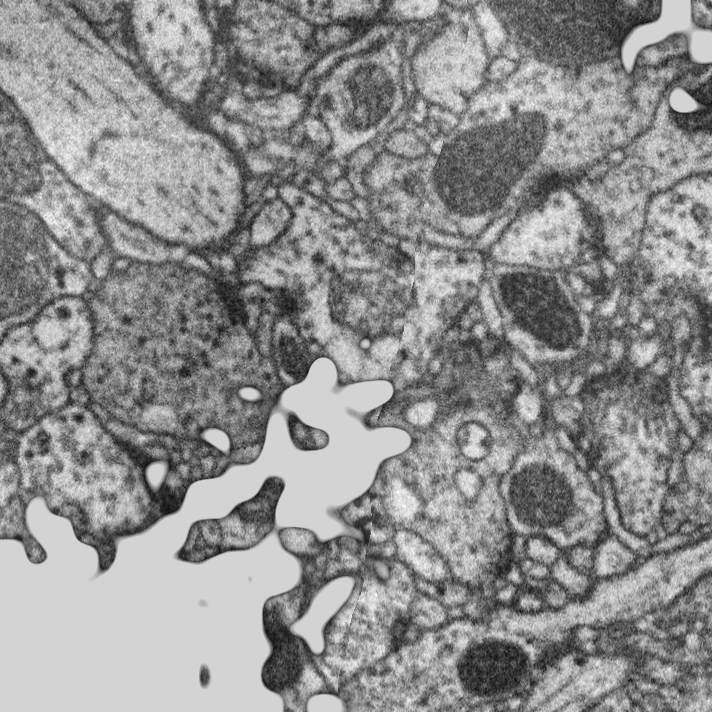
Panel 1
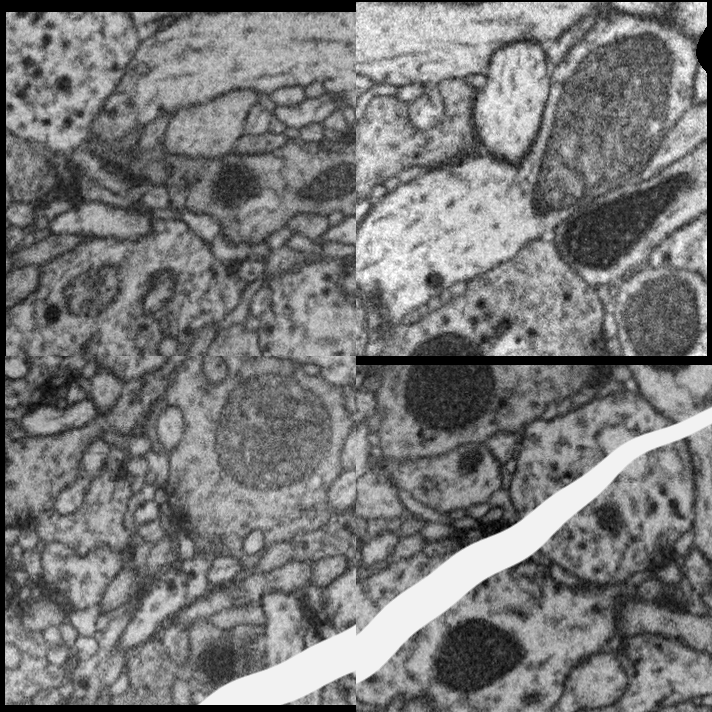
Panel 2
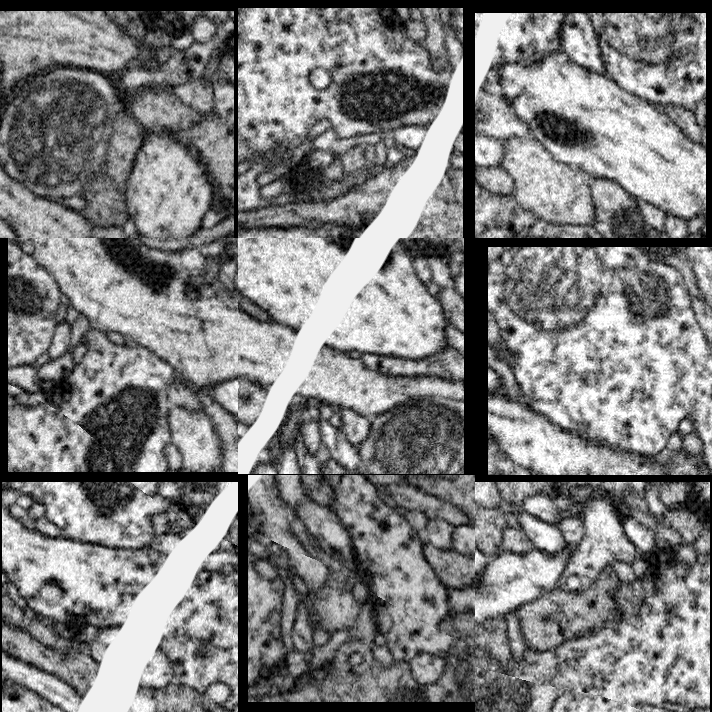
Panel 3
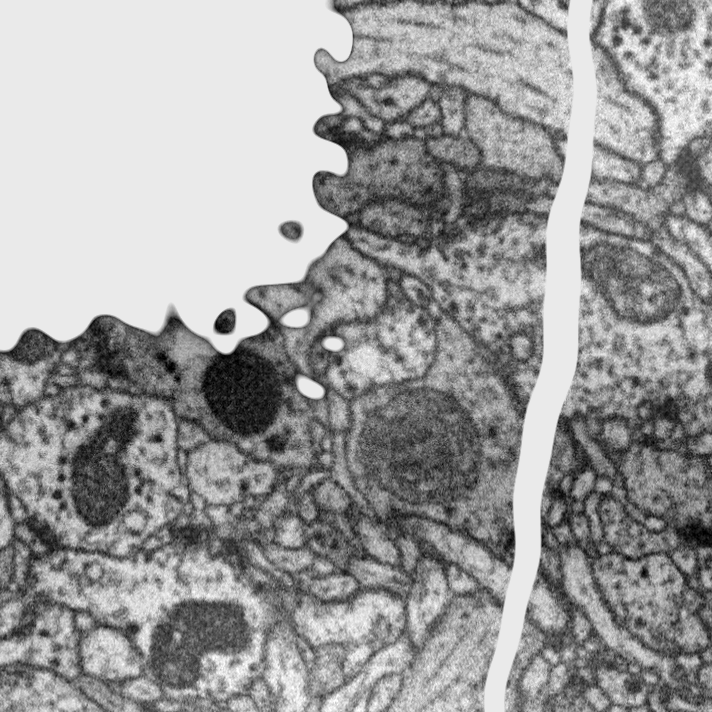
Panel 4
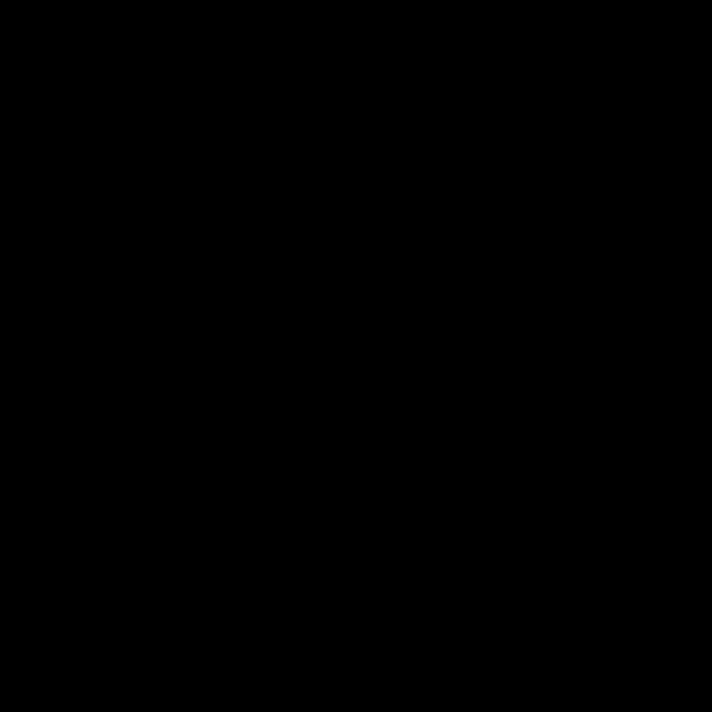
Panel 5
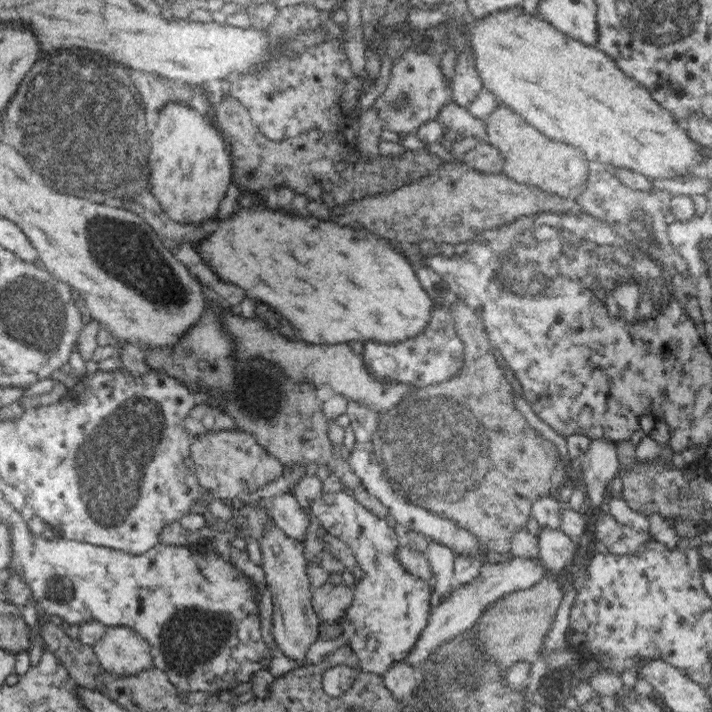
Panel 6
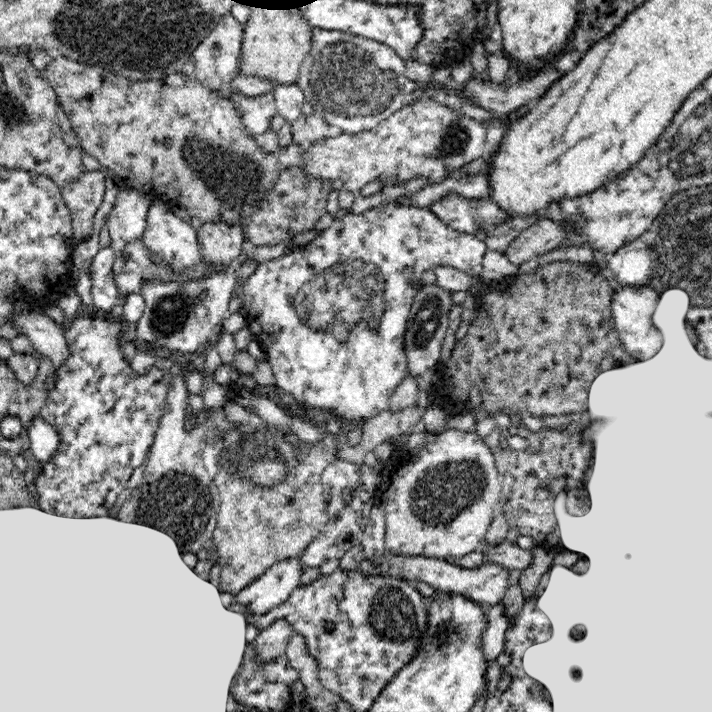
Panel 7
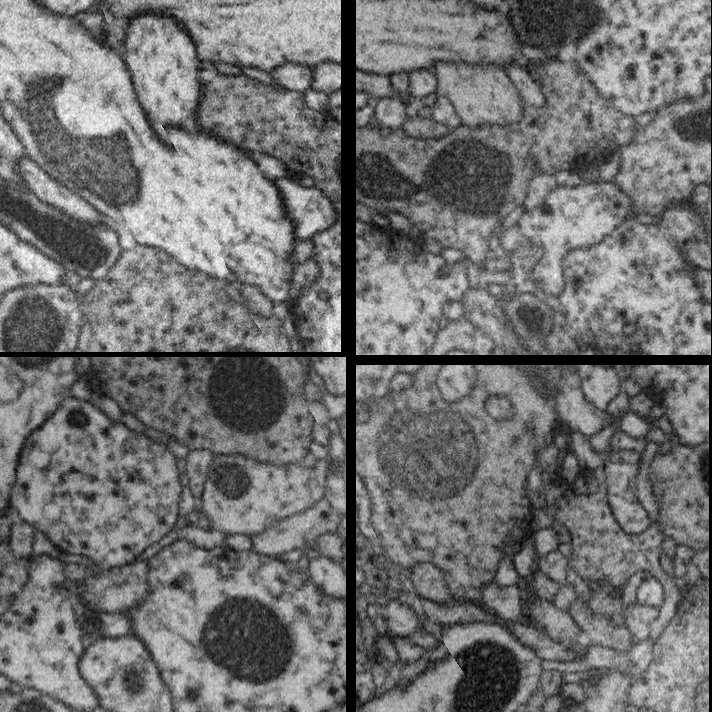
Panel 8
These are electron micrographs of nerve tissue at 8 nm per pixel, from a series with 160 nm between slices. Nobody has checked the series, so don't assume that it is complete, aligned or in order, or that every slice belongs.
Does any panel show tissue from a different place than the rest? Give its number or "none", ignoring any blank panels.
none

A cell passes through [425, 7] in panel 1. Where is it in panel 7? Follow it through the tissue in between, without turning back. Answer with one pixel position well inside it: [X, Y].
[324, 6]

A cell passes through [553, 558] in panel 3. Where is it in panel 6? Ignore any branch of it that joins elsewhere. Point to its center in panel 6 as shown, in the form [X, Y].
[451, 619]

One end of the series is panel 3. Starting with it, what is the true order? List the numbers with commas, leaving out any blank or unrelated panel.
3, 6, 4, 2, 8, 1, 7

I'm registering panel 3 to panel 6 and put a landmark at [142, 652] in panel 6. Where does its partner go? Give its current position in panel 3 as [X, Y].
[168, 672]

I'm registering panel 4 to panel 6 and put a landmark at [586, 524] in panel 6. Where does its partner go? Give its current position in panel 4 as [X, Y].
[598, 525]

